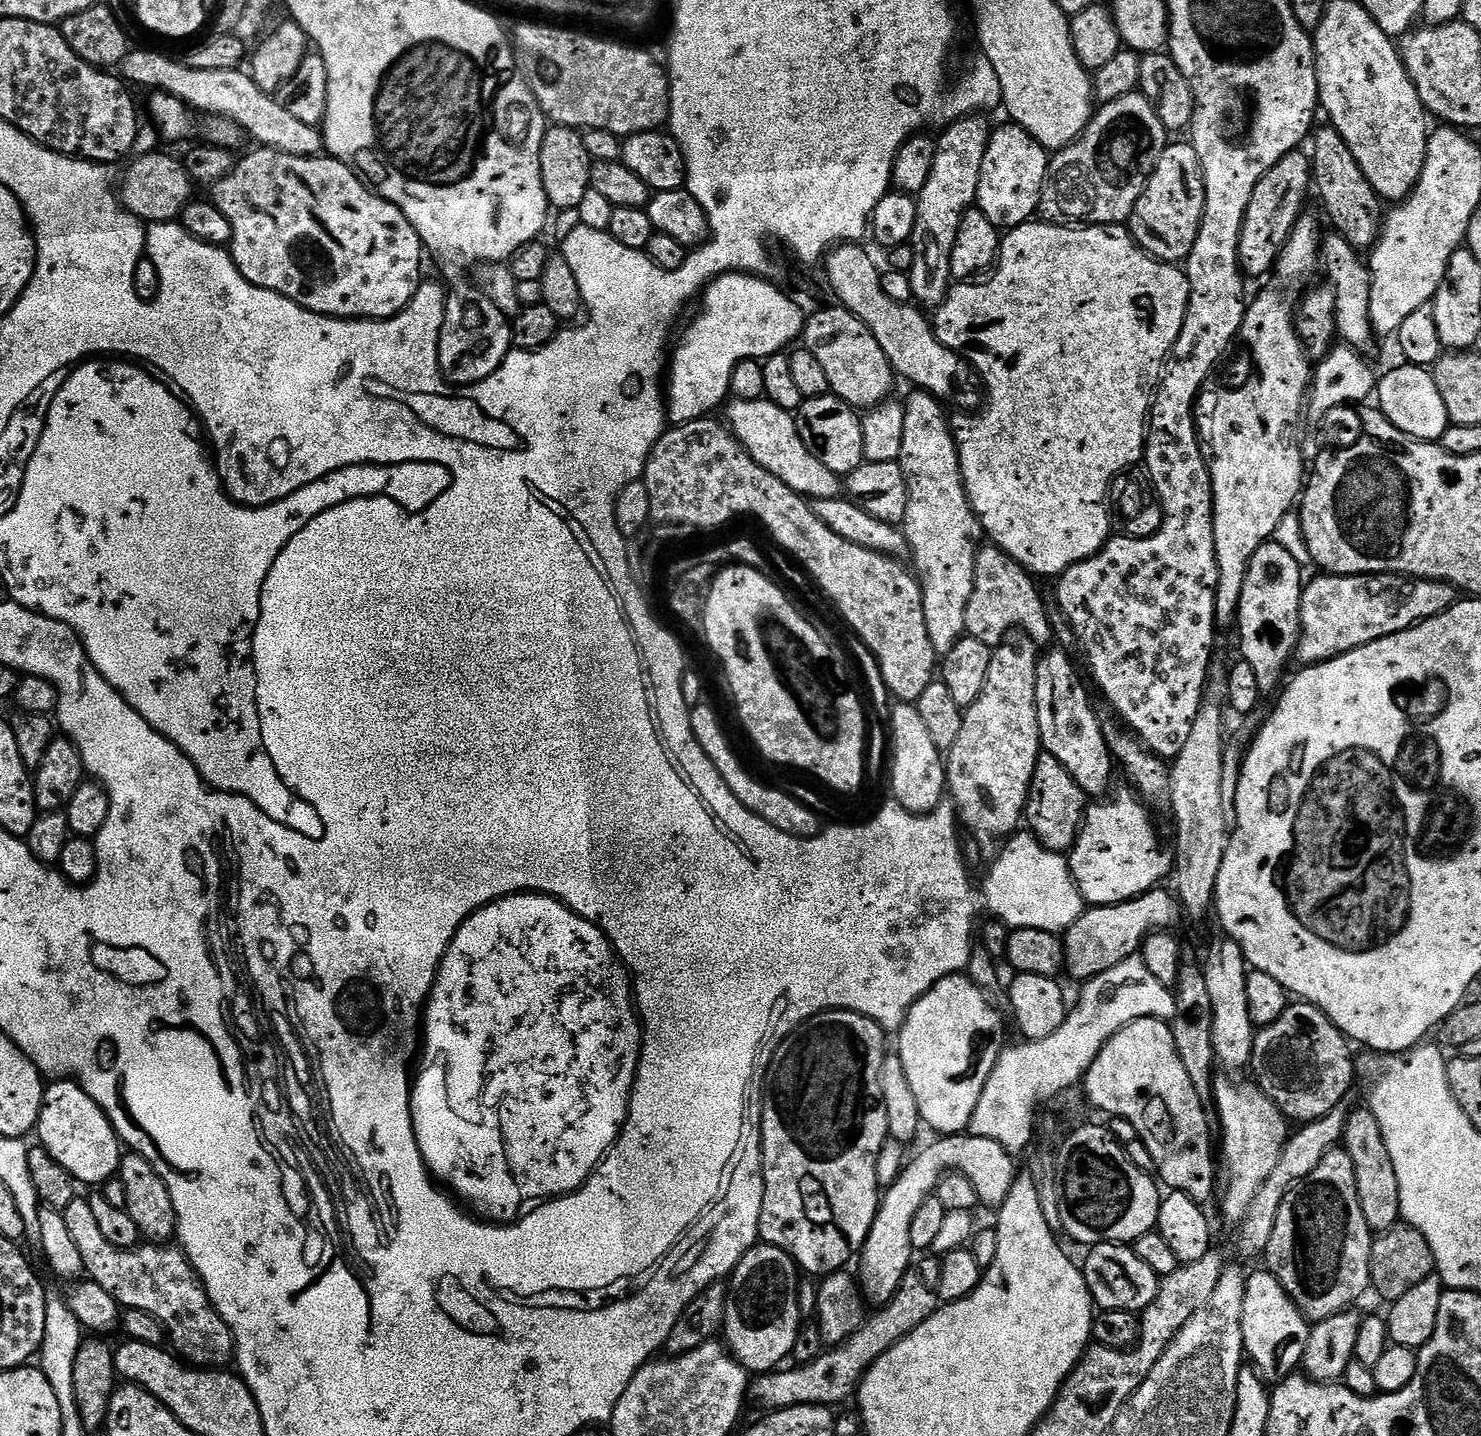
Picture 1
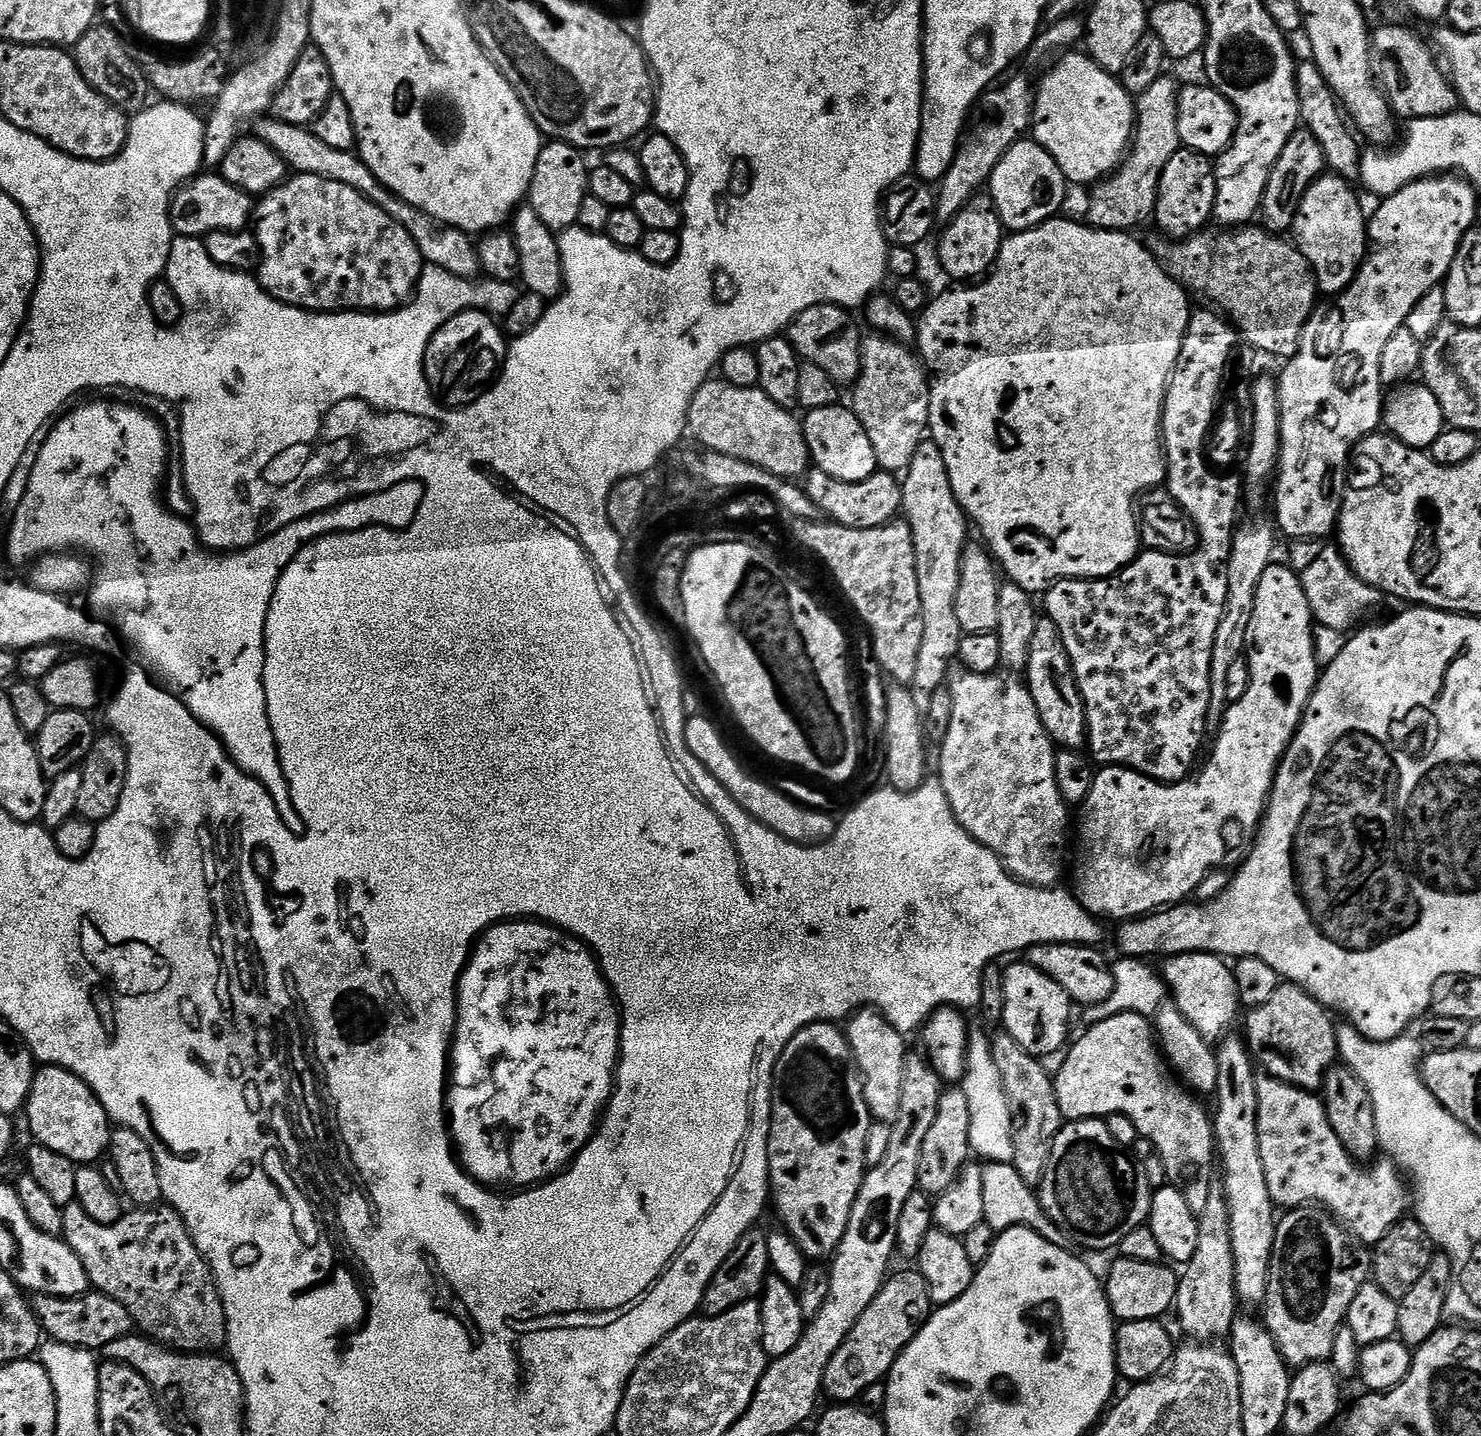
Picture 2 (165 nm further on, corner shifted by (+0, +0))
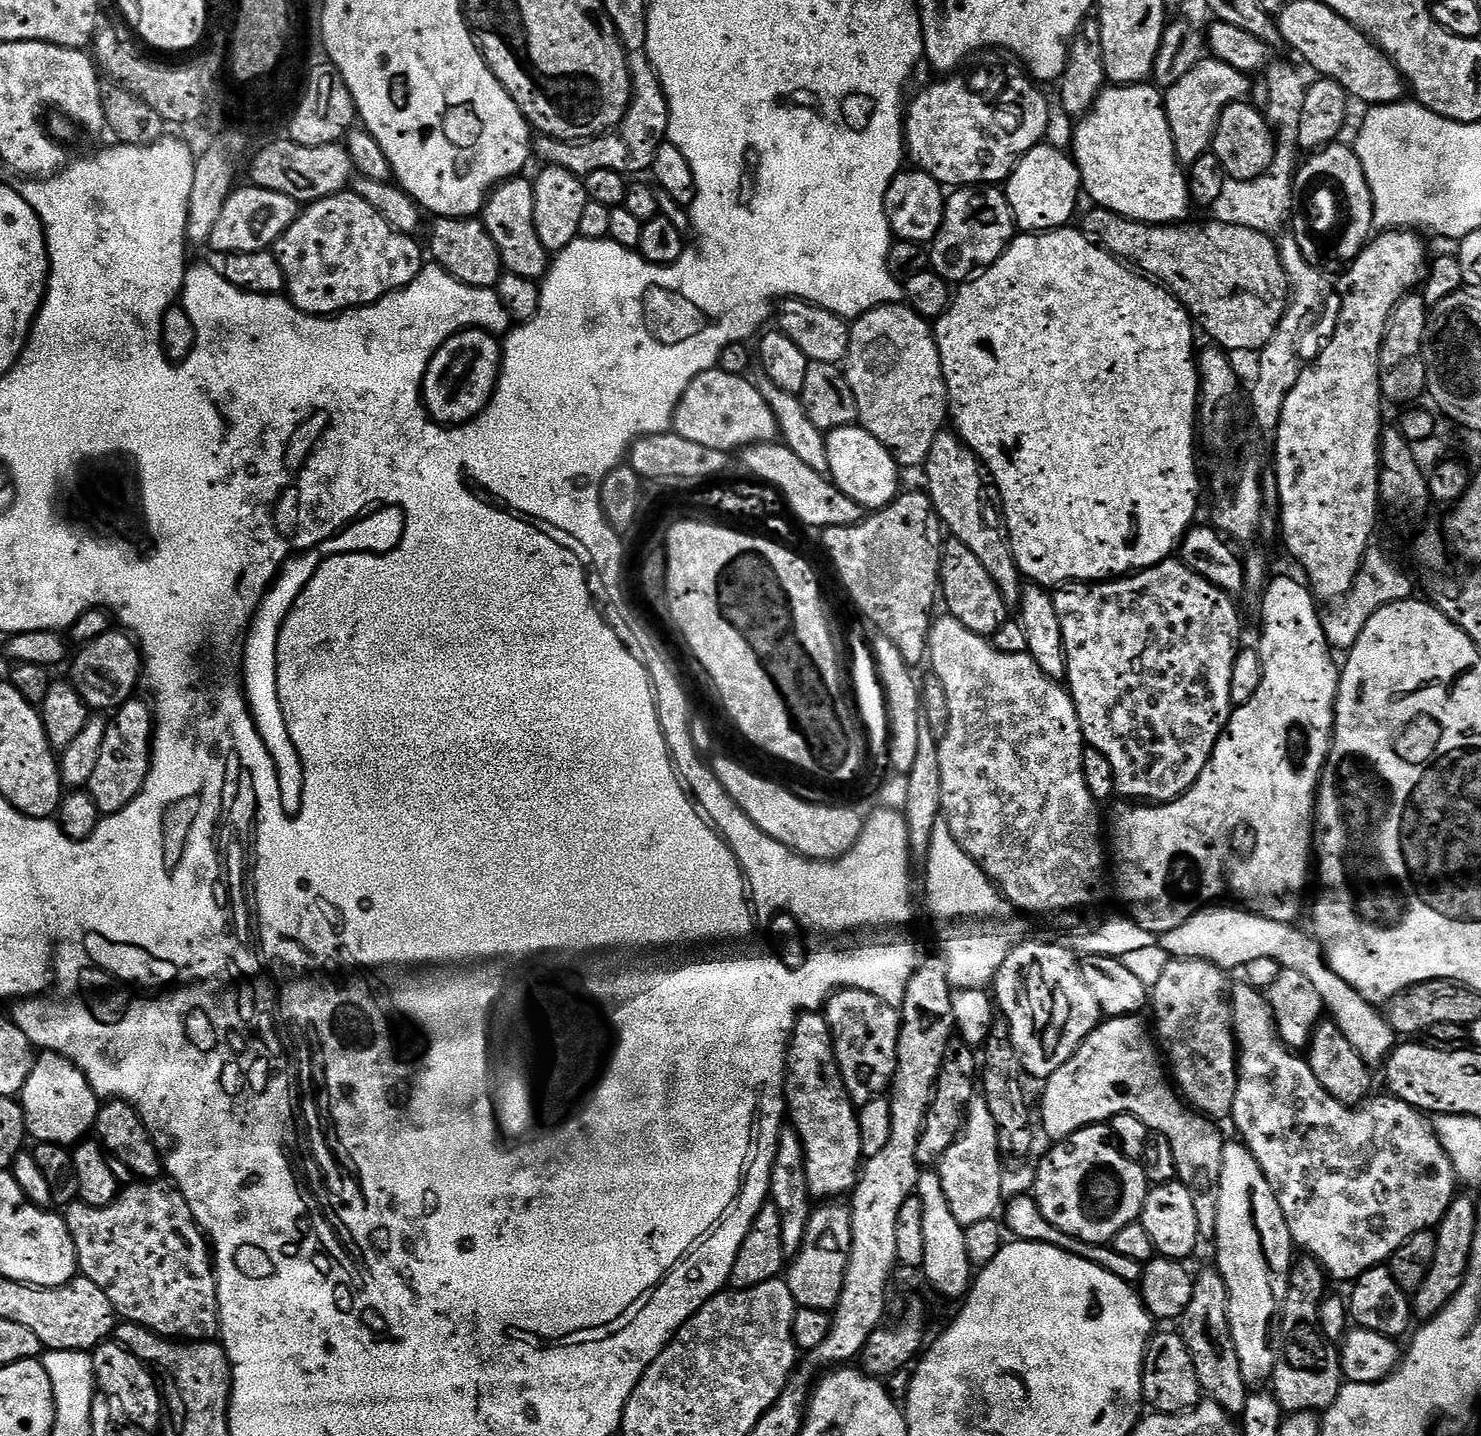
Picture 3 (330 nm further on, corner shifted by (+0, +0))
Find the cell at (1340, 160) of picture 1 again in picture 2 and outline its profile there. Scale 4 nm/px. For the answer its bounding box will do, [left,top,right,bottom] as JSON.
[1295,62,1361,181]

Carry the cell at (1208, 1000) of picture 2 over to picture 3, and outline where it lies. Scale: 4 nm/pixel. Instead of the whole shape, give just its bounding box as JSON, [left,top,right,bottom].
[1230,983,1458,1282]

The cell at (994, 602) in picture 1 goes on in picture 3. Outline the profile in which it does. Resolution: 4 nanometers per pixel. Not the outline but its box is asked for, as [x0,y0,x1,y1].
[939,538,1010,638]

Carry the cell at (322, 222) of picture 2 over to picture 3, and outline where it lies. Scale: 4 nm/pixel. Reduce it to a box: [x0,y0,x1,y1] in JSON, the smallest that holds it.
[274,190,425,318]

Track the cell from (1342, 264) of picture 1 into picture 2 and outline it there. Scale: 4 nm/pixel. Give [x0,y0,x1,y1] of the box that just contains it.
[1290,174,1368,298]

